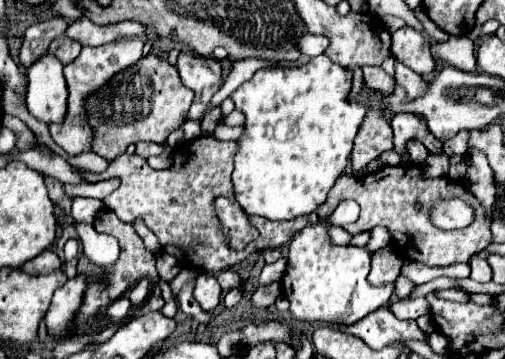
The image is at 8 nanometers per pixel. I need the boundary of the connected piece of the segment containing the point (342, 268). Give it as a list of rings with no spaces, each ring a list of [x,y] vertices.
[[[342,200],[330,218],[310,224],[300,230],[290,242],[288,266],[280,280],[282,294],[290,300],[290,312],[298,320],[322,322],[330,326],[350,326],[386,304],[394,286],[370,286],[368,276],[368,250],[338,246],[330,240],[330,228],[344,226],[358,220],[358,204]]]

